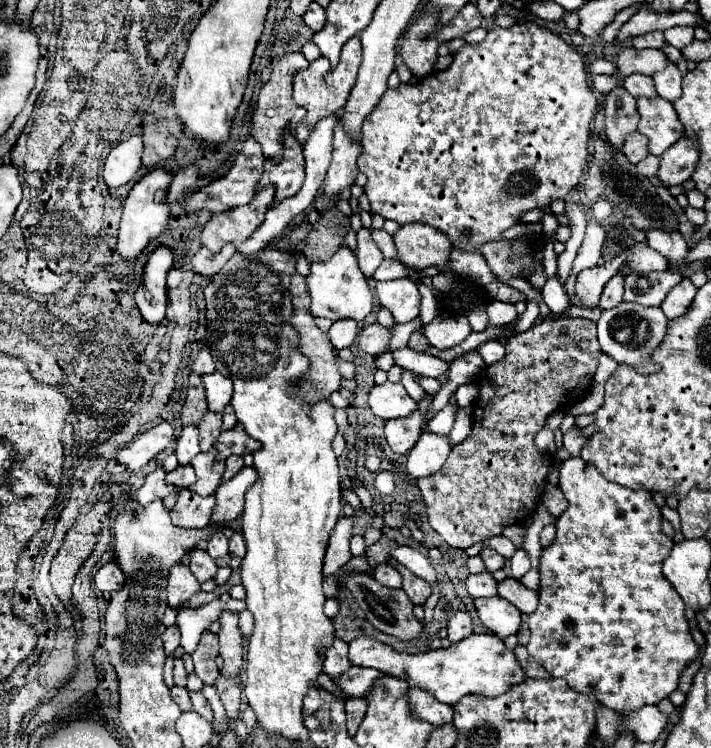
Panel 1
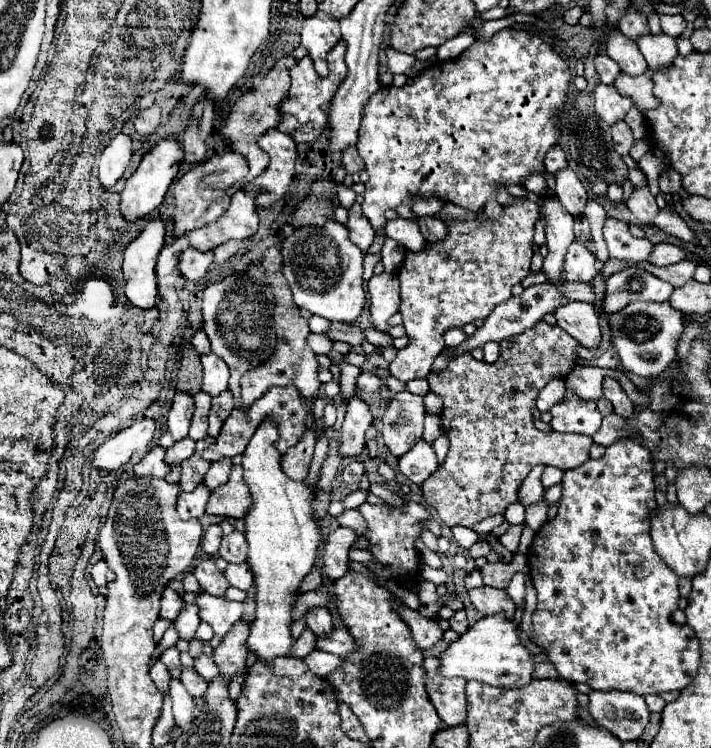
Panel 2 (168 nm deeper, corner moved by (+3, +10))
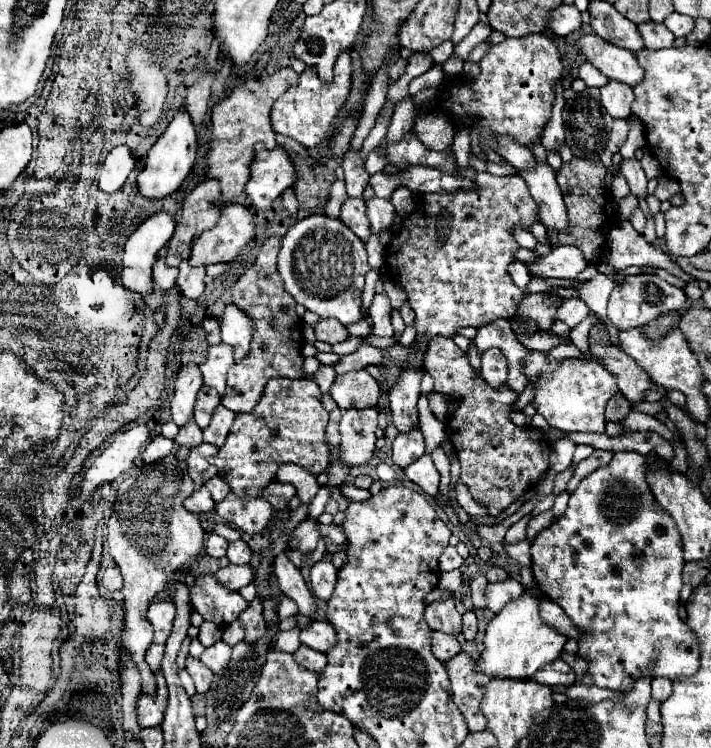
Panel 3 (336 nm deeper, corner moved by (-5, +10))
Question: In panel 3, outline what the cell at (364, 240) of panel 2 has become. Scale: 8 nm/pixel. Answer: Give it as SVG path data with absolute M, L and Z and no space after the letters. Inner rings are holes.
M347 198L341 206L339 220L347 224L363 242L371 236L371 224L367 218L367 206L363 198Z

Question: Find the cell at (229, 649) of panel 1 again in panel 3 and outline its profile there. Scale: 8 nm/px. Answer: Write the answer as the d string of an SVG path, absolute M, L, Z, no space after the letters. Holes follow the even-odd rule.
M213 574L197 578L195 586L191 588L191 602L205 620L211 620L219 626L229 626L243 610L247 610L249 602L243 600L239 592L223 588L211 576Z

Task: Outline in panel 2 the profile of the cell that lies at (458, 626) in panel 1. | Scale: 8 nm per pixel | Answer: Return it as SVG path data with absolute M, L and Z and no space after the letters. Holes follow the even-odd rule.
M457 610L455 616L453 616L449 622L451 622L451 630L455 630L457 634L463 634L463 632L469 628L469 624L467 624L467 616L465 616L463 610Z

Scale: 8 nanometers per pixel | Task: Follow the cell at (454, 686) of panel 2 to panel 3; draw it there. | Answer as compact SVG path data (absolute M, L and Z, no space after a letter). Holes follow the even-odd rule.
M465 652L451 658L451 662L445 662L449 680L451 680L453 702L461 710L469 730L479 732L487 724L485 716L479 710L479 702L481 702L491 678L481 672L475 672L473 666L475 666L475 660Z

